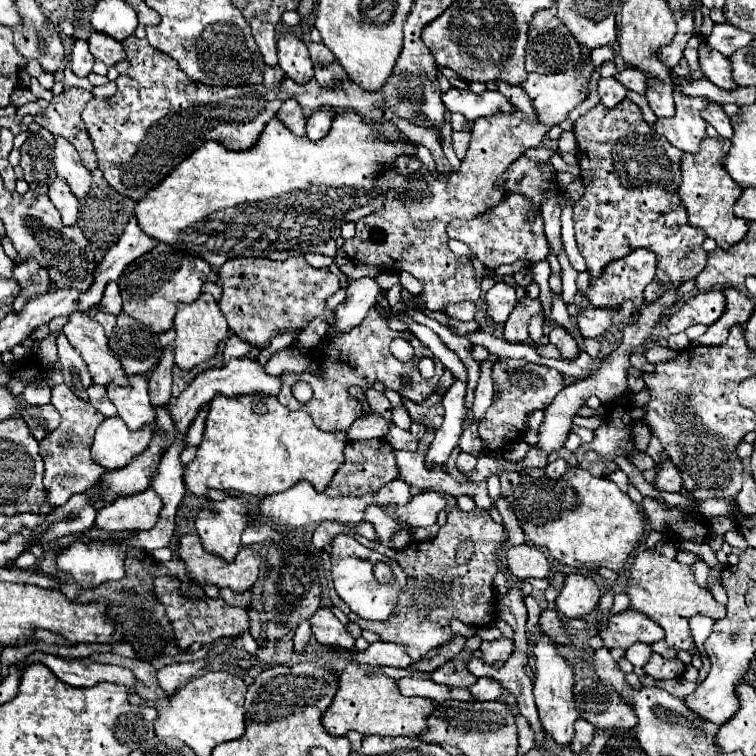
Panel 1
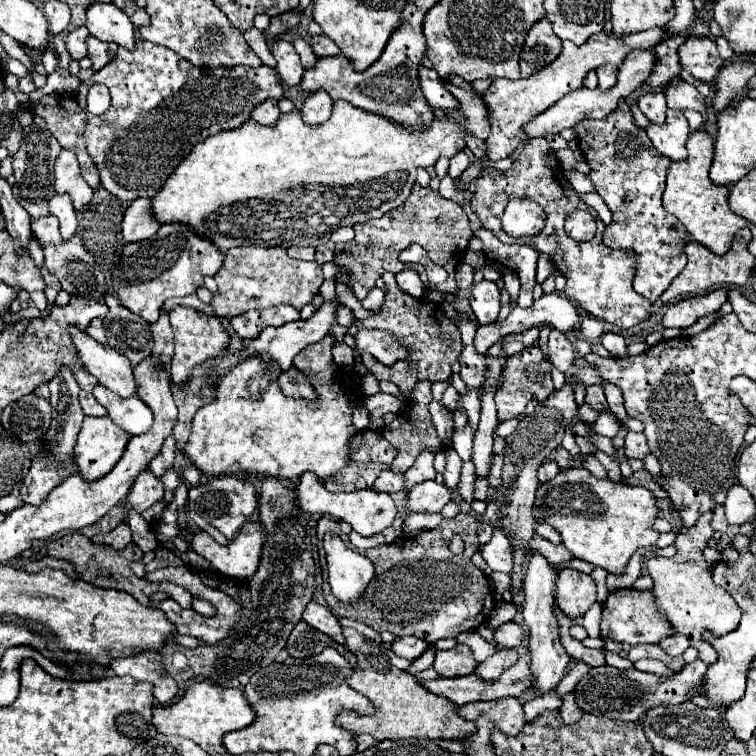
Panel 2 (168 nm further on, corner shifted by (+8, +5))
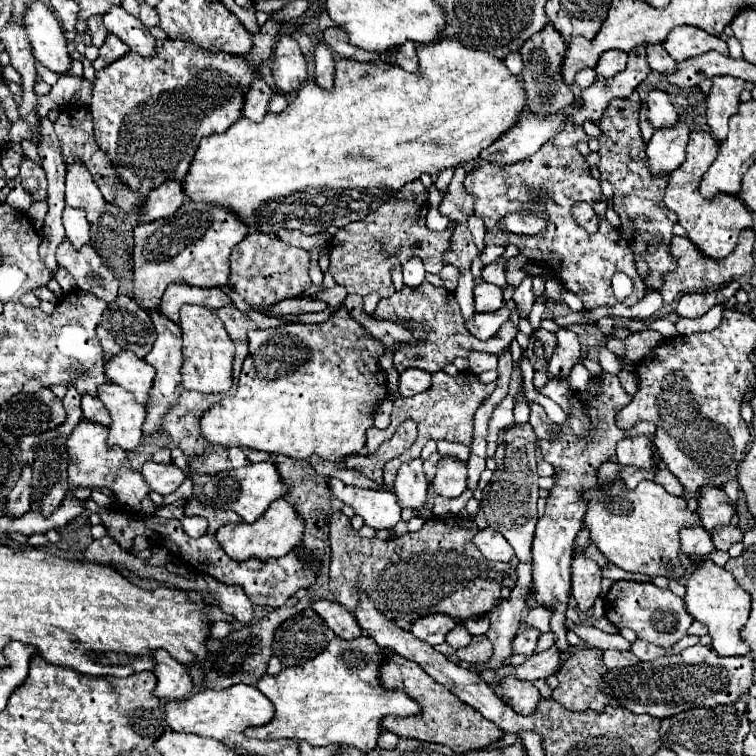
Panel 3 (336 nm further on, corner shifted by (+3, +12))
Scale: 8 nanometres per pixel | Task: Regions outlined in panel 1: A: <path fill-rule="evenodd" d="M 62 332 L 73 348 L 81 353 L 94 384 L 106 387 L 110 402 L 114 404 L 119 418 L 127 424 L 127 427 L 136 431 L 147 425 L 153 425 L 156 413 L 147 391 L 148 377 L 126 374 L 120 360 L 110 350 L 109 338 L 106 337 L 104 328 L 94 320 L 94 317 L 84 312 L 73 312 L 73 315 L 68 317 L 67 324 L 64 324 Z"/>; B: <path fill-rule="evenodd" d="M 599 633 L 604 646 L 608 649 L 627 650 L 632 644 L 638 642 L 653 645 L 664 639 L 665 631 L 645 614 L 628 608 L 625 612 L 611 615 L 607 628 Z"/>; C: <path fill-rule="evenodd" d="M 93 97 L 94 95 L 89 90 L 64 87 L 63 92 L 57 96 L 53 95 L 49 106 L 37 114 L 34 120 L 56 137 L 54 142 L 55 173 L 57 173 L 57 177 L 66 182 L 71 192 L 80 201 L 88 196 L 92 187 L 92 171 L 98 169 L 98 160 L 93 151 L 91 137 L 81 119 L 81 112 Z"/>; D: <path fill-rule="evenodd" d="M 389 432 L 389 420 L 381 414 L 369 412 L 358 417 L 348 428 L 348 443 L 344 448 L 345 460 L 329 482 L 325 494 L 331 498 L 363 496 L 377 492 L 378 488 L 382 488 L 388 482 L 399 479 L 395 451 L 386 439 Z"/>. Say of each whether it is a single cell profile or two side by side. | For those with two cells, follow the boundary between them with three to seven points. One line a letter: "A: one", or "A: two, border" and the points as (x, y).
A: two, border (128, 375), (128, 385), (118, 386), (115, 383), (109, 383), (105, 386)
B: one
C: two, border (56, 137), (62, 136), (74, 148), (80, 161), (91, 171)
D: two, border (385, 439), (354, 439), (348, 441)

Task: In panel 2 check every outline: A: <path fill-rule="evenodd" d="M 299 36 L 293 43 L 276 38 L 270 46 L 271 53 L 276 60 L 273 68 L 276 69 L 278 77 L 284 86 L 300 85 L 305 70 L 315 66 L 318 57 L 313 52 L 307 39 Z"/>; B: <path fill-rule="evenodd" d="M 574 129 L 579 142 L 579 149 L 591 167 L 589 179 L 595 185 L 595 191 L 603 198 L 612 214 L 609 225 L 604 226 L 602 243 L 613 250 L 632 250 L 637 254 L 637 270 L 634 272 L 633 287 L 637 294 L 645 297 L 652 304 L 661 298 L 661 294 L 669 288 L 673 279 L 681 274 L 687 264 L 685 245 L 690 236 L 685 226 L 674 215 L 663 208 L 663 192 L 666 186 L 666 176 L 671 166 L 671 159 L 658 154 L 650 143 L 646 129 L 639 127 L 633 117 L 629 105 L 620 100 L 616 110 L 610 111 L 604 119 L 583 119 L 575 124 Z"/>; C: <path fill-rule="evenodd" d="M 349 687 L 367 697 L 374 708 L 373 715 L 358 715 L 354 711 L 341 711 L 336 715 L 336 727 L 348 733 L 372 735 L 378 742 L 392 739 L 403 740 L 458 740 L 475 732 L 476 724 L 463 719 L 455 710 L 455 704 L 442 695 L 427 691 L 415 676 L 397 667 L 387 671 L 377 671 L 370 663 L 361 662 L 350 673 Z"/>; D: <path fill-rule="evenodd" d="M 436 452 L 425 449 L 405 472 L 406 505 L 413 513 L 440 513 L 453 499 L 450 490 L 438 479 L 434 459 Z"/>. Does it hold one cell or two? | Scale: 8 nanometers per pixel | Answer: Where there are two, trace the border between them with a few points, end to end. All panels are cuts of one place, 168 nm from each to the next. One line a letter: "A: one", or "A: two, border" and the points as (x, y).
A: two, border (293, 43), (293, 48), (305, 69)
B: one
C: one
D: two, border (437, 479), (418, 482), (406, 492)

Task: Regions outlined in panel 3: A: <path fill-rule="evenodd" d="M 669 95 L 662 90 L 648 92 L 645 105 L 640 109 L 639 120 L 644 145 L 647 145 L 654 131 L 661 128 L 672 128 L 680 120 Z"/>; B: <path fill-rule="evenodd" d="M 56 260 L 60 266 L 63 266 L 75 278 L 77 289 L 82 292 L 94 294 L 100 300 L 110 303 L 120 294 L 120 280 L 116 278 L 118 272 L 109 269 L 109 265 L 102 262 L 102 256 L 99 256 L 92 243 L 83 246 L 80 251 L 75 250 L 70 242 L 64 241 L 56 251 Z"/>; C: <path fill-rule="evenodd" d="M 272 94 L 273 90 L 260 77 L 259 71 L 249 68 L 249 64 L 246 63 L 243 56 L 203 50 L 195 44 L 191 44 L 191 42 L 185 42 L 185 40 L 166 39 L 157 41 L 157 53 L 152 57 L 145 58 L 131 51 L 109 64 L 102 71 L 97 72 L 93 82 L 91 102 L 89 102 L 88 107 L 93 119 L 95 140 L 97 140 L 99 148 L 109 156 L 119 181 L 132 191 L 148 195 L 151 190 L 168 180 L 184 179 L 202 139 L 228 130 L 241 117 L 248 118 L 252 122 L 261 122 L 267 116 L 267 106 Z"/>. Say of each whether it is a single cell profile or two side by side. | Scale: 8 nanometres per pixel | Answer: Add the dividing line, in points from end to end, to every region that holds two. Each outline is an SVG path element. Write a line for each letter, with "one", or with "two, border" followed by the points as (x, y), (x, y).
A: two, border (645, 105), (646, 120), (655, 129)
B: one
C: two, border (259, 76), (245, 90), (244, 101), (241, 104), (240, 111), (242, 116)

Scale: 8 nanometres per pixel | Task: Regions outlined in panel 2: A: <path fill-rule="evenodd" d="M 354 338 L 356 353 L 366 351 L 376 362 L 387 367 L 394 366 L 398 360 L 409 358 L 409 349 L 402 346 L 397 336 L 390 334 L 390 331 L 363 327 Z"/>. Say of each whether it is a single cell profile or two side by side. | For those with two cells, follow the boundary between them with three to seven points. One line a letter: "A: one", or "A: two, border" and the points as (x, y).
A: one

